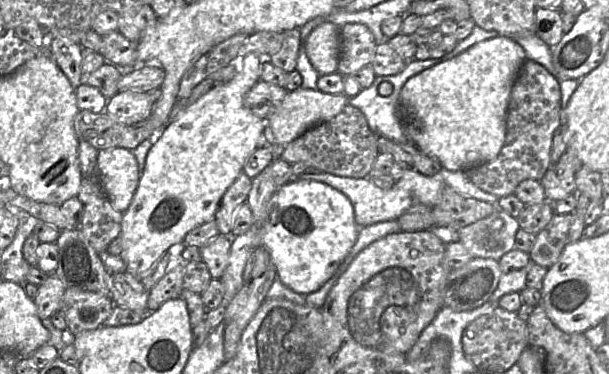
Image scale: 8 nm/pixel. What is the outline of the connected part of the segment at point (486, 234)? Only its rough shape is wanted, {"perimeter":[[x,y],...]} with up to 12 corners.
{"perimeter":[[497,208],[459,229],[472,258],[499,262],[520,225]]}

